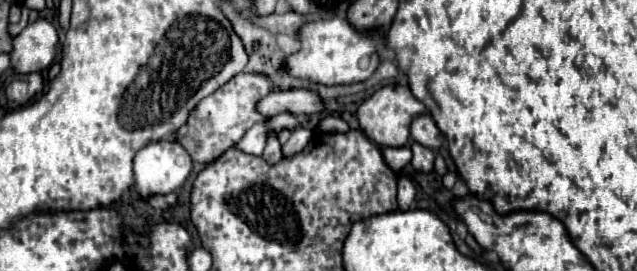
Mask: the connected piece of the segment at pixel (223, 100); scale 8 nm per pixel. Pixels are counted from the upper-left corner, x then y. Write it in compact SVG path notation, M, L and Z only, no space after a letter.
M260 73L234 75L224 87L204 97L194 107L188 121L174 133L174 139L188 151L192 161L208 165L216 161L226 149L238 143L252 125L268 121L266 115L260 115L260 111L256 111L256 103L264 99L268 93L272 93L272 81L268 79L268 75Z

